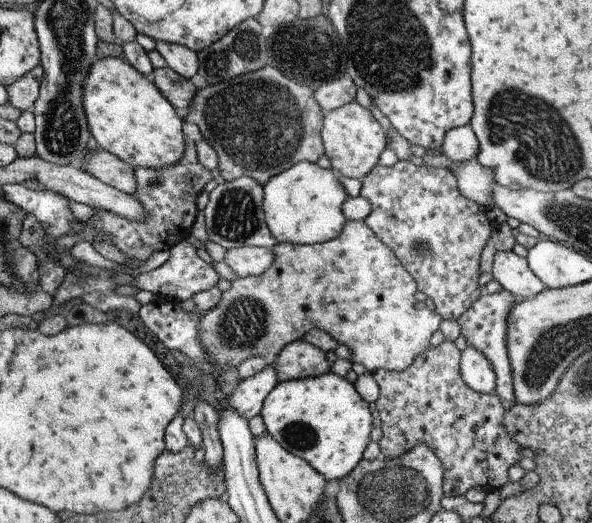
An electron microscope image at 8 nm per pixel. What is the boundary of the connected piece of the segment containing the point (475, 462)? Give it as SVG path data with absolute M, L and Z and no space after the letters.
M446 341L437 347L430 347L419 354L410 368L405 371L387 371L380 369L372 373L378 383L380 396L376 402L378 414L382 421L383 435L378 444L381 446L382 457L392 459L408 451L415 445L428 445L443 464L443 494L450 498L465 496L471 488L487 491L501 489L508 481L508 468L519 464L524 458L521 447L505 429L503 416L506 411L494 393L484 394L469 387L461 375L461 350L455 343Z

